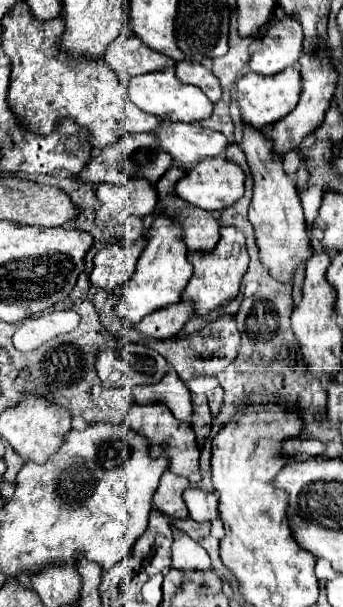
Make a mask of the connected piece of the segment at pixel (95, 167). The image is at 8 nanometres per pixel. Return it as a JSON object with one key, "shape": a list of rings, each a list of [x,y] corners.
{"shape":[[[150,132],[142,134],[124,134],[114,146],[104,148],[96,158],[92,158],[84,170],[78,174],[80,180],[100,184],[100,182],[112,182],[112,184],[124,184],[130,178],[146,178],[150,184],[156,184],[156,180],[172,166],[172,156],[168,152],[160,152],[160,144],[156,144],[156,136]]]}

